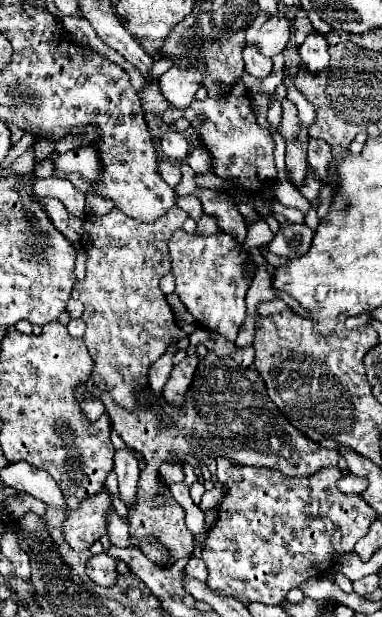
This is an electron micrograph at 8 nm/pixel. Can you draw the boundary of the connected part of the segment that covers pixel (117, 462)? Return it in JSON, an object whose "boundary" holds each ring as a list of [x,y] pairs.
{"boundary":[[[130,447],[116,449],[114,453],[114,473],[118,475],[120,483],[120,499],[130,507],[136,499],[136,485],[138,485],[138,459]]]}

